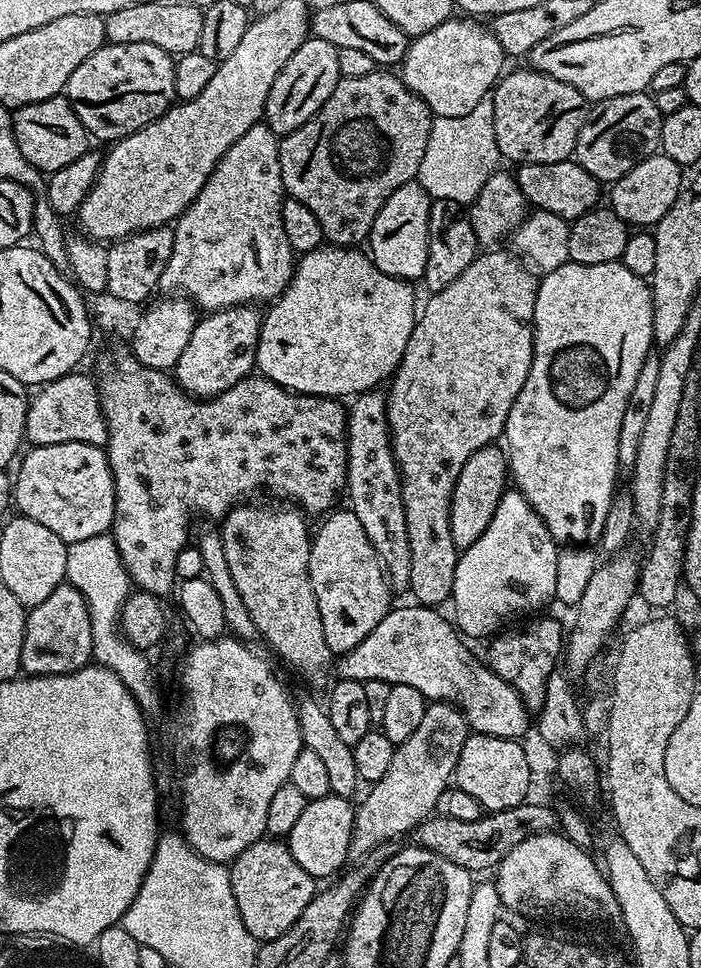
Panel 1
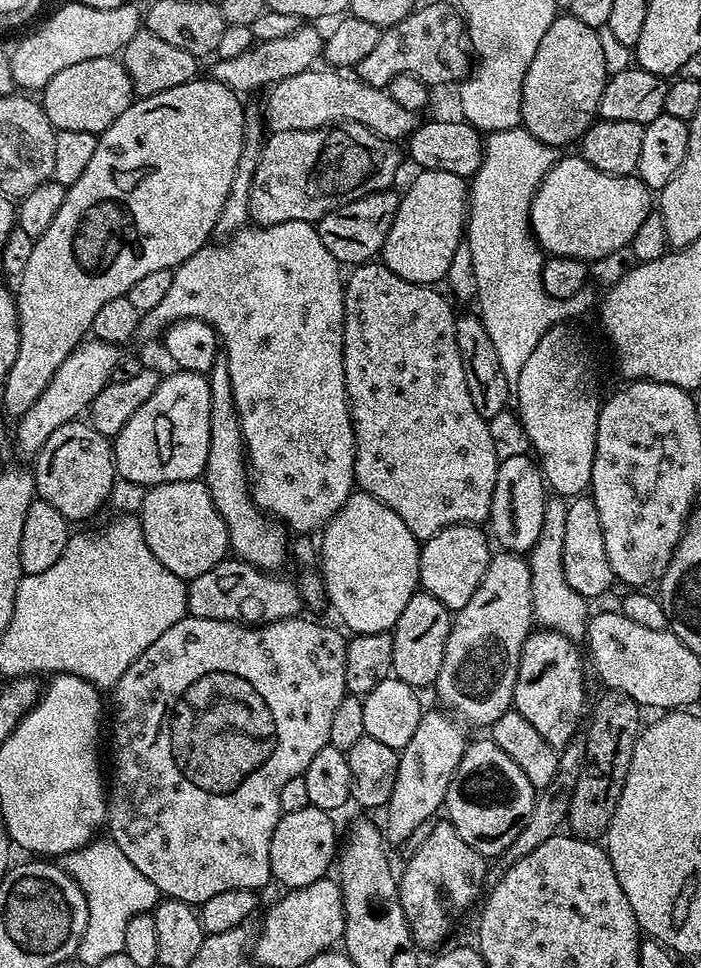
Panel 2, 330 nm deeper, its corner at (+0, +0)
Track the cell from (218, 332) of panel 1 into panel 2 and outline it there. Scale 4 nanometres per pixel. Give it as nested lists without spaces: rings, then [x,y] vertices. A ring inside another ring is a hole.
[[[172,370],[114,437],[112,456],[121,480],[141,485],[186,482],[203,477],[210,454],[210,386],[203,372]]]

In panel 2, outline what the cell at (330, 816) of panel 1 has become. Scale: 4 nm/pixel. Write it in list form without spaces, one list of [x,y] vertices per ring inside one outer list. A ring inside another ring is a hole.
[[[306,807],[302,810],[285,812],[281,815],[278,826],[274,826],[274,838],[270,838],[270,866],[272,867],[272,880],[275,883],[285,884],[288,890],[295,890],[302,886],[310,886],[310,882],[318,882],[329,875],[328,867],[333,867],[338,856],[338,844],[336,848],[336,824],[331,815],[314,807]]]

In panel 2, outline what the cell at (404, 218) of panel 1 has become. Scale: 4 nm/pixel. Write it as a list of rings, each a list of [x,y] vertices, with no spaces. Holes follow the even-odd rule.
[[[425,168],[415,174],[412,185],[403,189],[394,226],[386,234],[382,263],[406,282],[436,286],[445,279],[454,250],[465,239],[470,188],[465,177],[446,170]]]

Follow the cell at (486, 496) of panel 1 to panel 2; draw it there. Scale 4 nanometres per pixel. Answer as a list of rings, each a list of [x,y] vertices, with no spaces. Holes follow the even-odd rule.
[[[455,524],[446,526],[438,534],[434,534],[420,545],[420,583],[419,587],[430,593],[442,606],[455,614],[466,602],[470,602],[474,590],[478,590],[478,582],[482,582],[482,574],[486,574],[486,566],[494,554],[488,549],[490,536],[483,527],[474,524]]]

